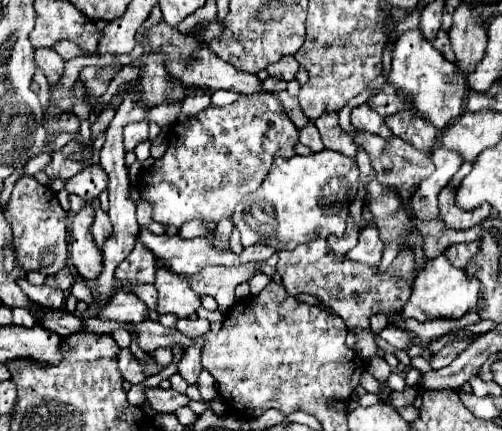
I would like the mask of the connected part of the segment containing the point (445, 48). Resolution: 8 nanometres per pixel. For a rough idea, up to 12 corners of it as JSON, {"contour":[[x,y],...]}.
{"contour":[[443,29],[437,33],[437,45],[449,61],[455,59],[449,33]]}

